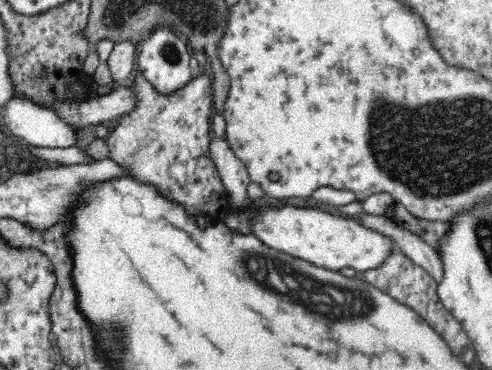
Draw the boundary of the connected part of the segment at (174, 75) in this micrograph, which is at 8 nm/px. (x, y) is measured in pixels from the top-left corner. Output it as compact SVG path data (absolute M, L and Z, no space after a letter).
M160 29L142 43L136 61L154 93L160 98L171 98L193 79L190 73L191 55L184 40L166 29Z

